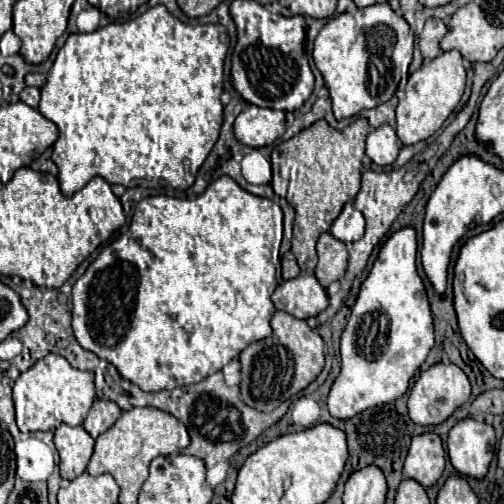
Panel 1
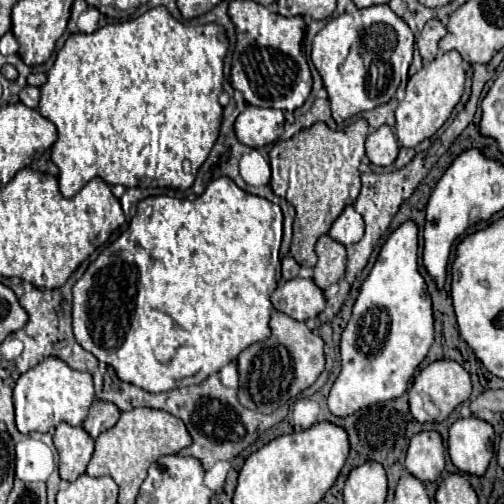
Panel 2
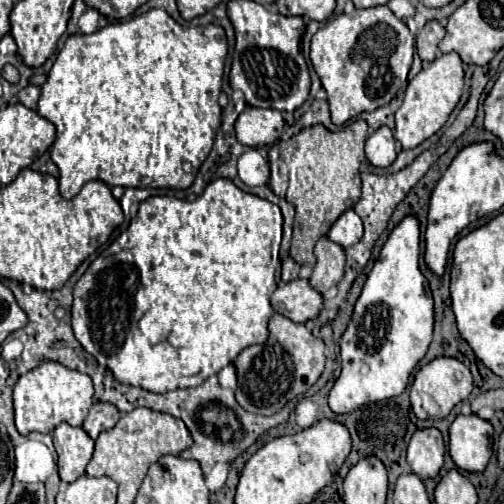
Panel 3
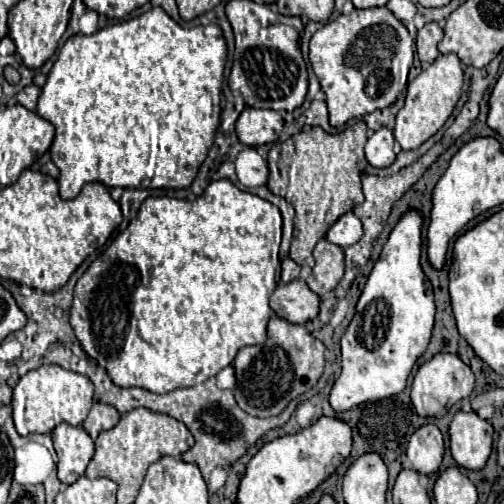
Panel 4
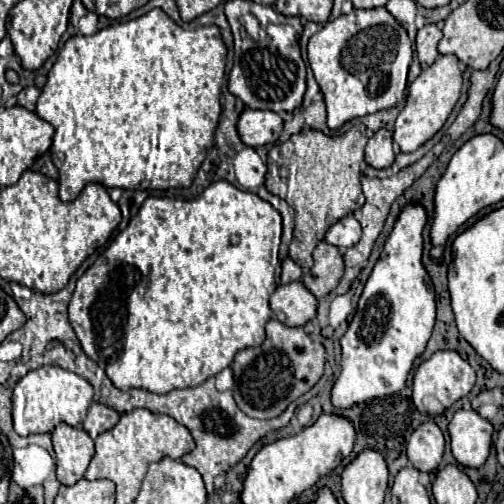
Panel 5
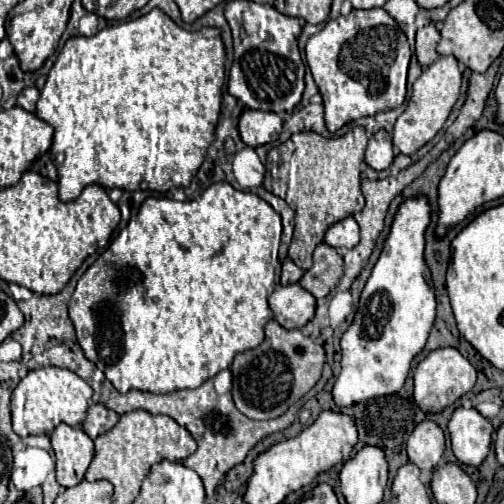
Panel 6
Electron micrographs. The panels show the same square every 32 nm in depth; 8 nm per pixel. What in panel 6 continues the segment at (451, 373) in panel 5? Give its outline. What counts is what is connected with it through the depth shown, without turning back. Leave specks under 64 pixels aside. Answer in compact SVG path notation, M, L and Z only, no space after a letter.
M438 348L430 352L414 372L414 402L424 412L442 412L458 398L468 394L476 384L474 366L456 348Z

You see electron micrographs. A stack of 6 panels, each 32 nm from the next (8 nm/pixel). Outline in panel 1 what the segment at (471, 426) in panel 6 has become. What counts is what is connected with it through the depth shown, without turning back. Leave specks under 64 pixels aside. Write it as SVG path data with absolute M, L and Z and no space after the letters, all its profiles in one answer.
M472 418L460 420L448 434L448 456L454 470L470 478L484 478L494 458L494 428Z

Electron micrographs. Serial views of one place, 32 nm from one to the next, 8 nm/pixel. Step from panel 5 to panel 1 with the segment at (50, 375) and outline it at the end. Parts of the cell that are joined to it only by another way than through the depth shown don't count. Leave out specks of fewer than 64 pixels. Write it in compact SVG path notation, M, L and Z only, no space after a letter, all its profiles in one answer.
M46 354L36 360L14 382L14 406L16 424L20 432L56 430L60 424L80 426L94 402L94 376L88 370L78 370L68 364L60 354Z

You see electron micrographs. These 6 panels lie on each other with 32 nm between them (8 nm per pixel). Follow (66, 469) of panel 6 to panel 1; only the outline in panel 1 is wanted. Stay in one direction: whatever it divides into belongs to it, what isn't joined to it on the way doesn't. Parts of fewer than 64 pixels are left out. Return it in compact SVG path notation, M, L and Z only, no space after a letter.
M60 424L54 432L54 444L60 454L60 474L66 480L74 480L86 470L86 464L94 450L94 438L82 426Z

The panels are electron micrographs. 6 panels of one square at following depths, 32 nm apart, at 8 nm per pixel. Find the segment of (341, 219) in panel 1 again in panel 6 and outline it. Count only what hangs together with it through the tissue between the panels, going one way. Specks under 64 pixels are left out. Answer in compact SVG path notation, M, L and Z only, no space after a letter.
M352 216L330 226L324 238L324 242L336 250L350 250L358 244L358 240L360 240L360 226Z

